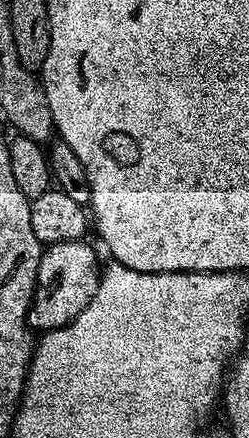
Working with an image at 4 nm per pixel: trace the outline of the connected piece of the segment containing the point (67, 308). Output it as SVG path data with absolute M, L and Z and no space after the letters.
M88 239L59 242L48 245L42 251L39 274L37 275L37 289L33 291L33 307L29 309L30 329L38 330L37 328L41 328L42 333L50 332L69 324L76 316L83 314L83 310L87 310L91 298L95 298L95 290L99 290L103 271L102 265L97 265L96 250L89 243Z

